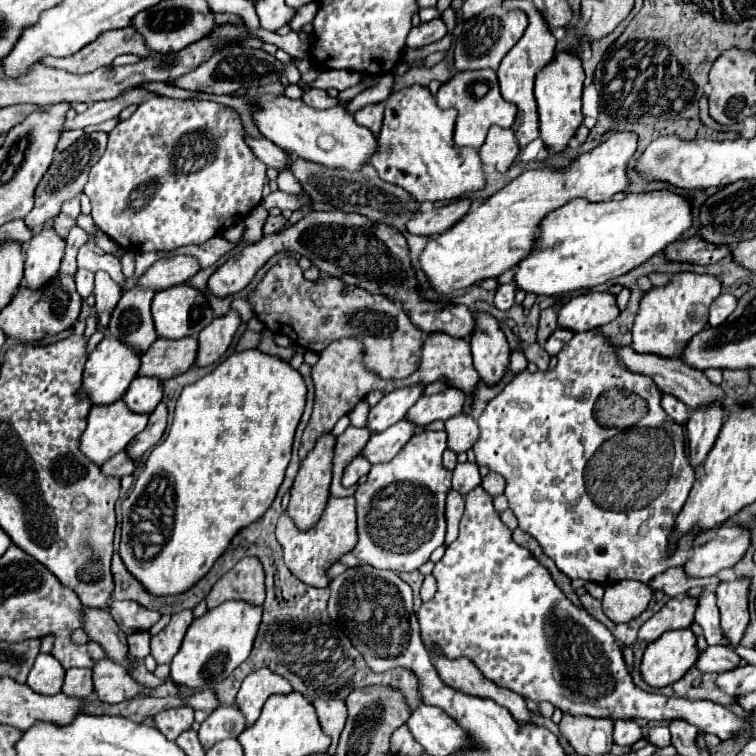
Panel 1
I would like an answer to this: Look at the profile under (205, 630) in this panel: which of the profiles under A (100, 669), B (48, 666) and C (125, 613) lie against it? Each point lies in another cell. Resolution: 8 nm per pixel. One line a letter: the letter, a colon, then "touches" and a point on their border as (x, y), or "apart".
A: touches (173, 681)
B: apart
C: apart

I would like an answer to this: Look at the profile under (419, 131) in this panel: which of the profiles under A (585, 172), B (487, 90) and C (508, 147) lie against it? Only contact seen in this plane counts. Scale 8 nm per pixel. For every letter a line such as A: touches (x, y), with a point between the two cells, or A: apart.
A: touches (457, 198)
B: touches (454, 125)
C: touches (481, 160)

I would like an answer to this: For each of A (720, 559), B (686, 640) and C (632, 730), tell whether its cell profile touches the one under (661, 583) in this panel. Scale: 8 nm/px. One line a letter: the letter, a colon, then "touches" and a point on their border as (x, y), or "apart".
A: touches (696, 577)
B: apart
C: apart

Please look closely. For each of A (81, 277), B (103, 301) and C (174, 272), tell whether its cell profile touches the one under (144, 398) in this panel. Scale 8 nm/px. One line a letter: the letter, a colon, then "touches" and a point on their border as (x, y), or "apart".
A: apart
B: apart
C: apart

